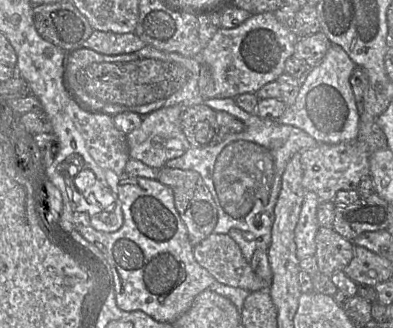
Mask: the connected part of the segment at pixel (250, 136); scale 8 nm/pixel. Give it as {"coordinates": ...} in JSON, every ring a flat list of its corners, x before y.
{"coordinates":[[209,98,205,102,215,111,226,111,243,122,244,130,231,133,220,143,210,147,191,146,180,157,169,160,165,166,198,172,209,188,218,210,218,220,214,233,229,235,240,247,249,263,256,249,267,250,271,243,274,208,281,190,282,175,286,165,295,153,316,147,319,142,303,130,279,123,275,119,264,119,256,113,240,108,234,98]]}

